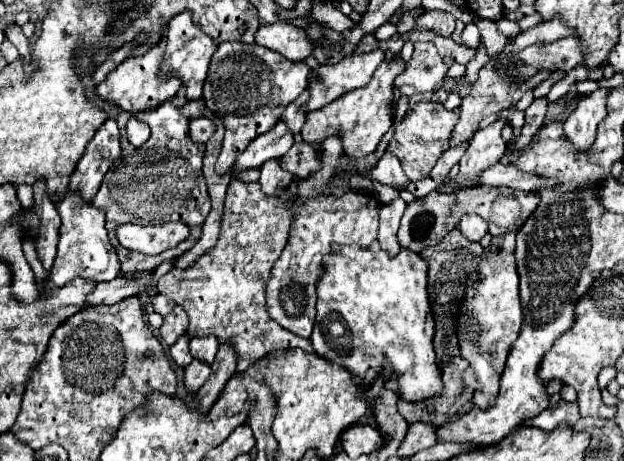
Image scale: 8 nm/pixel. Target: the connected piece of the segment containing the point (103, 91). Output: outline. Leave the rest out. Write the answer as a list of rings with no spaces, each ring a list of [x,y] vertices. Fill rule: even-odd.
[[[162,39],[156,47],[152,47],[146,55],[140,59],[126,59],[120,63],[108,77],[94,89],[96,97],[102,101],[108,101],[116,105],[122,111],[128,113],[140,113],[140,111],[152,111],[152,107],[158,107],[160,103],[172,99],[176,91],[180,89],[180,79],[178,77],[160,77],[160,65],[162,65],[162,55],[164,55],[166,39]]]

